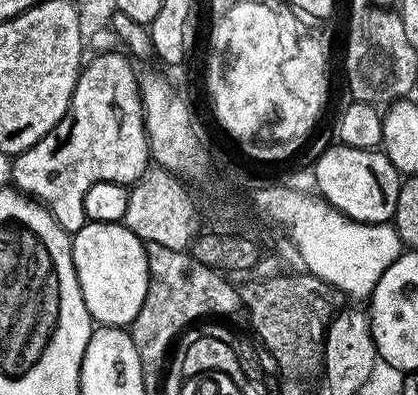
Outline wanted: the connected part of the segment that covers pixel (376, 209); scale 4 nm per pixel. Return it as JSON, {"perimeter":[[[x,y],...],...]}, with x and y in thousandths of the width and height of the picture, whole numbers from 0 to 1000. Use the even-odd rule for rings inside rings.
{"perimeter":[[[813,359],[799,367],[749,415],[766,504],[861,567],[919,567],[938,559],[962,458],[945,420],[935,420],[921,387],[909,380],[852,375]]]}

